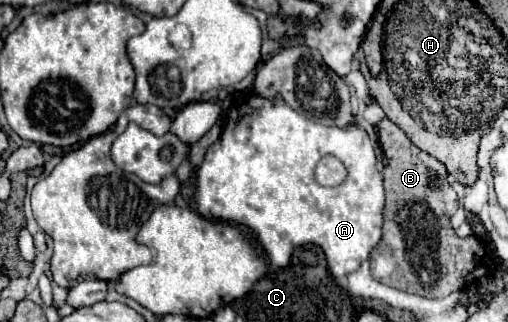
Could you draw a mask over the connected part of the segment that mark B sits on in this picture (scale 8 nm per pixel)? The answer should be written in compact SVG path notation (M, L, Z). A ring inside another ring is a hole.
M384 117L376 129L386 157L382 171L386 191L384 227L378 251L390 251L396 261L392 281L388 283L406 293L436 299L462 289L468 281L484 277L488 273L486 263L490 263L486 249L474 237L458 237L450 225L452 213L458 211L458 197L448 185L444 163L420 151L390 119Z

